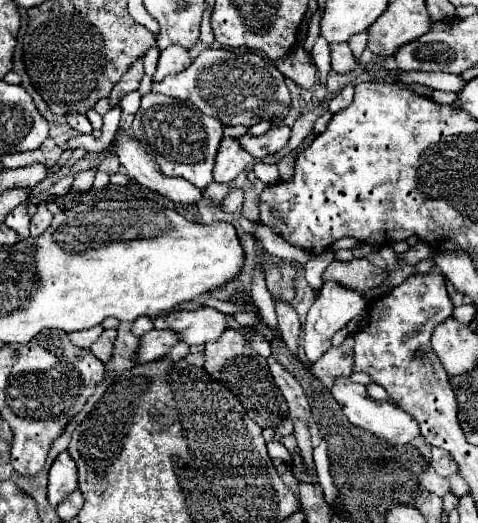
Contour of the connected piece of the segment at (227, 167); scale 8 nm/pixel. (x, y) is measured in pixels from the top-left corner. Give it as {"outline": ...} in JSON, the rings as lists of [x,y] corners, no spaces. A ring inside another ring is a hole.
{"outline":[[[223,137],[215,157],[215,171],[213,171],[215,181],[219,183],[233,181],[251,163],[253,163],[253,157],[245,149],[241,149],[241,145],[235,139]]]}

